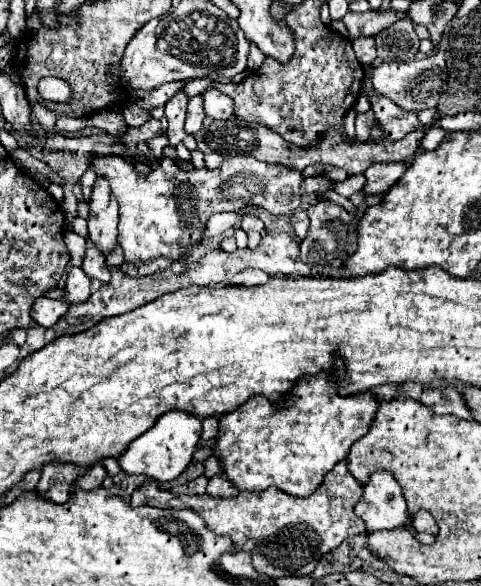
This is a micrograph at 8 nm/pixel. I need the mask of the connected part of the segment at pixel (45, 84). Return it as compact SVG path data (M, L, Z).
M42 78L38 82L38 94L46 102L68 102L70 100L70 86L62 78Z

